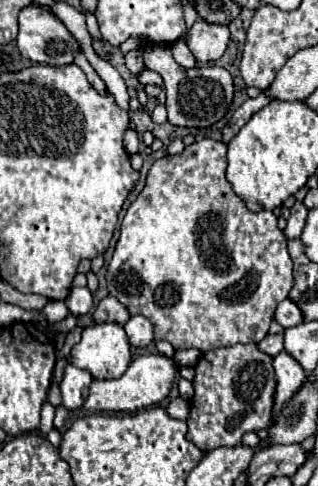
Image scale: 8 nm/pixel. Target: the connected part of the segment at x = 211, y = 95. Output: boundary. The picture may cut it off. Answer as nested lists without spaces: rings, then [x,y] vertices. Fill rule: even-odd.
[[[145,48],[143,58],[149,70],[155,70],[157,74],[163,76],[167,90],[165,106],[171,124],[183,128],[209,128],[227,114],[233,102],[233,80],[225,68],[203,66],[203,68],[187,70],[173,60],[169,48]]]

